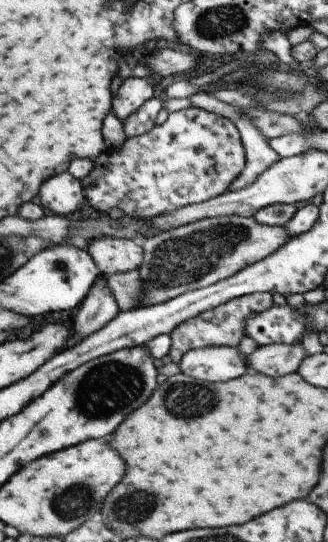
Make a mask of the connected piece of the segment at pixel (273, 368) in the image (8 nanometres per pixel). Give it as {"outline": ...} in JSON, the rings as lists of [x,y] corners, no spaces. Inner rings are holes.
{"outline":[[[275,343],[259,346],[255,353],[248,355],[247,365],[252,373],[283,377],[298,372],[307,356],[302,343],[297,345]]]}

